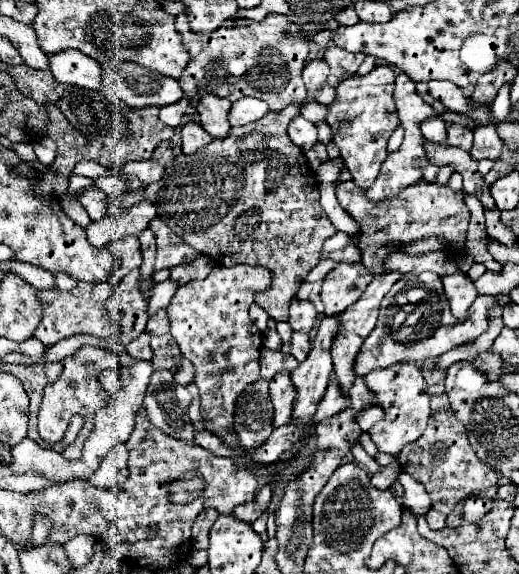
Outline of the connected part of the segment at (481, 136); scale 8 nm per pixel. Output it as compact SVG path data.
M495 124L477 126L477 130L473 134L475 134L475 142L473 142L473 148L471 148L469 154L475 160L483 160L483 158L497 160L499 154L501 154L501 150L503 150L503 142L495 134Z

